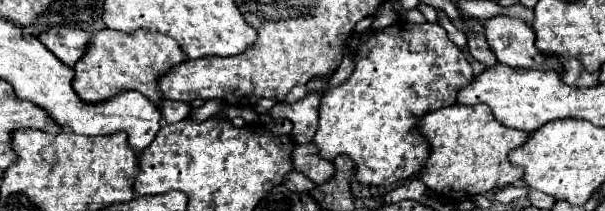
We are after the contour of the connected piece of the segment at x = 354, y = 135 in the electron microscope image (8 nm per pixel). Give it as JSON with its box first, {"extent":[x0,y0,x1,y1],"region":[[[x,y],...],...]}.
{"extent":[313,21,471,185],"region":[[[399,21],[397,25],[385,27],[359,45],[359,53],[355,55],[355,71],[349,81],[345,81],[341,87],[329,89],[323,95],[319,109],[319,129],[313,139],[319,147],[319,155],[323,155],[327,161],[333,161],[337,155],[351,157],[357,169],[357,181],[365,185],[393,185],[411,179],[425,167],[431,153],[431,145],[417,131],[419,119],[425,113],[455,105],[459,89],[471,81],[471,63],[465,59],[463,51],[453,41],[449,41],[447,31],[441,25],[413,25]]]}

